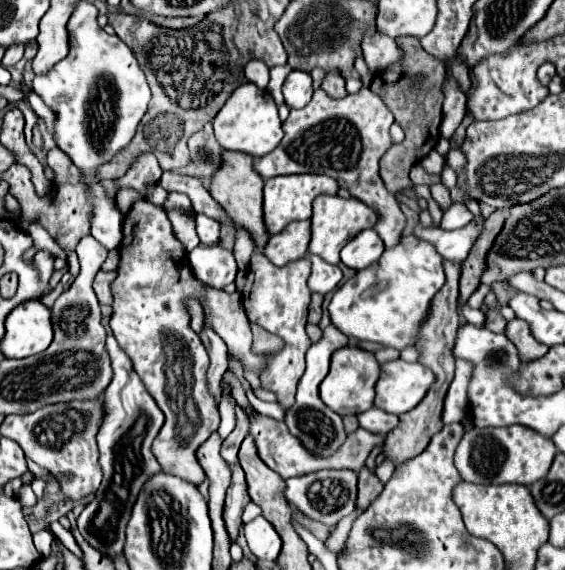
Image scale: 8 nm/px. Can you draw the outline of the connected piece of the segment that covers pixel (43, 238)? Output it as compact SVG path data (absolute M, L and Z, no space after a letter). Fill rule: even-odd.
M32 225L30 227L30 235L34 237L34 247L36 249L48 249L54 257L62 255L62 249L58 247L58 243L46 233L46 229L42 229L40 225Z

